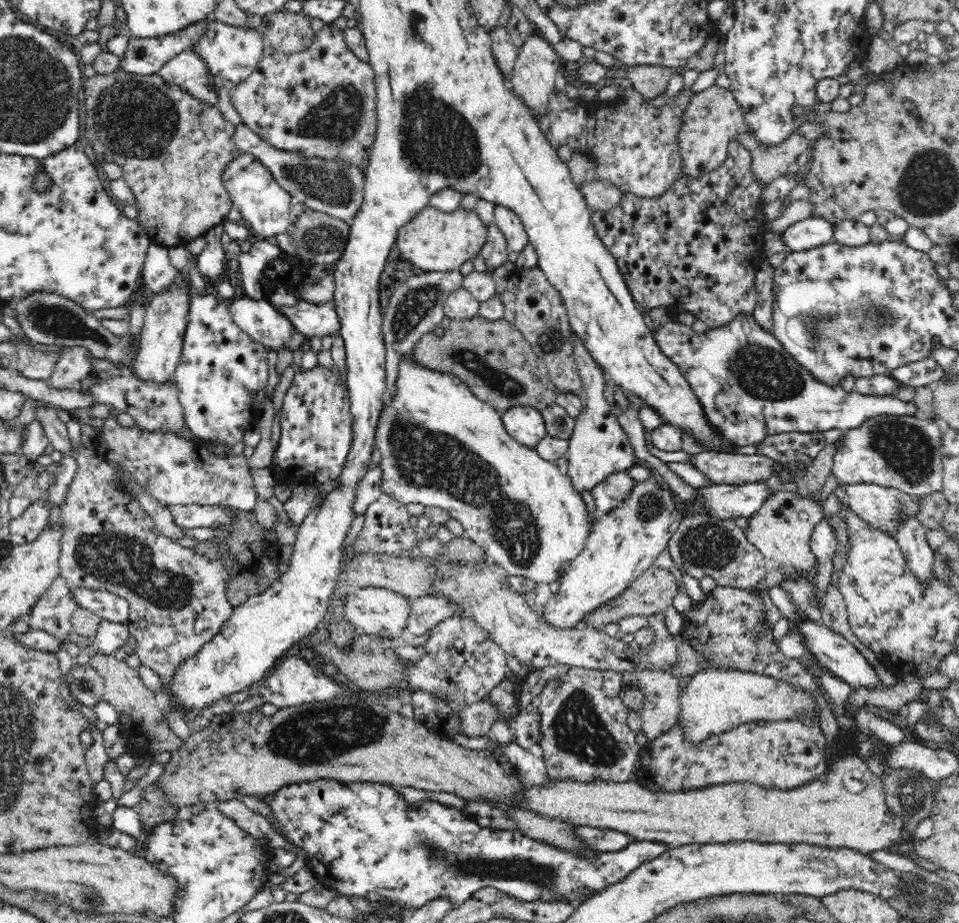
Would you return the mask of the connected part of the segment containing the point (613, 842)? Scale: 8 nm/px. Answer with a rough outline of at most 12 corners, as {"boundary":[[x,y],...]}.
{"boundary":[[580,825],[582,844],[600,852],[619,851],[635,840],[629,834]]}

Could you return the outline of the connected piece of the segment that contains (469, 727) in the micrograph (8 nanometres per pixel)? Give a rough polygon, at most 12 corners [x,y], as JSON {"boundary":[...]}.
{"boundary":[[486,698],[462,707],[462,734],[488,734],[498,709]]}

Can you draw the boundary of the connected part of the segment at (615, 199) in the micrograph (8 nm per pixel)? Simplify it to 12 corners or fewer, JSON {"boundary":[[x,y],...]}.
{"boundary":[[593,178],[580,186],[593,211],[618,207],[623,191],[610,180]]}

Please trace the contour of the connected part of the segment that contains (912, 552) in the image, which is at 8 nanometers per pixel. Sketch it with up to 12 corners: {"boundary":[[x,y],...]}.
{"boundary":[[917,516],[906,517],[894,538],[908,568],[927,585],[934,551]]}

